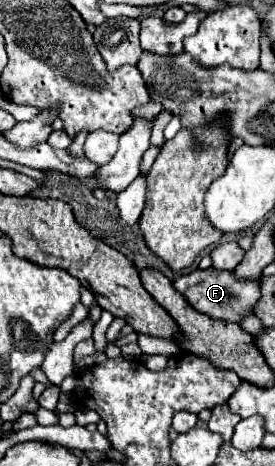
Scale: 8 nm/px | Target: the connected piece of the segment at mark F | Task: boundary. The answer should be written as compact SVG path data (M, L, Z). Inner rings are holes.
M207 268L207 270L193 270L185 276L179 276L173 286L187 298L187 302L211 316L211 318L217 318L217 320L223 320L223 322L239 322L241 316L245 314L251 314L251 306L257 302L257 282L255 280L237 280L233 276L233 272L217 272L213 268Z

